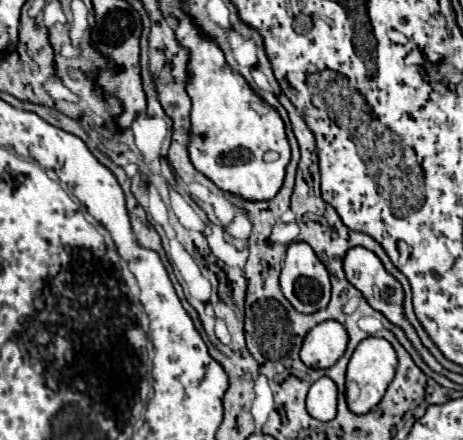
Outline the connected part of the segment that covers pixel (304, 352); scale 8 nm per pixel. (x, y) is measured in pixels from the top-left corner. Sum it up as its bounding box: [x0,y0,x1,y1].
[300,320,348,368]

